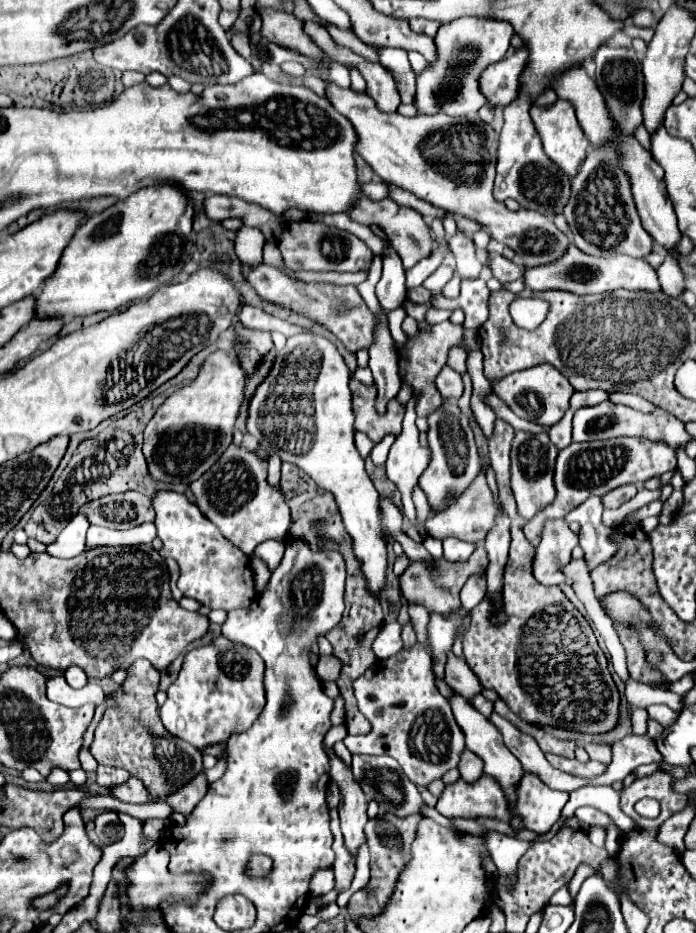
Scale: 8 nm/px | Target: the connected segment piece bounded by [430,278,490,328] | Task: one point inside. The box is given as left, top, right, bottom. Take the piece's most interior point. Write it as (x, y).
(473, 300)

